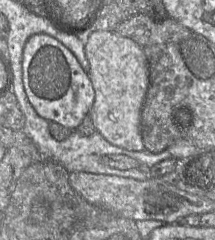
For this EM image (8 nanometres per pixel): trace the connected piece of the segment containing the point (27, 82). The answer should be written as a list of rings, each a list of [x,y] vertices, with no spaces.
[[[47,34],[32,35],[24,46],[23,85],[29,102],[39,116],[71,131],[77,130],[95,100],[91,80],[74,54]]]

